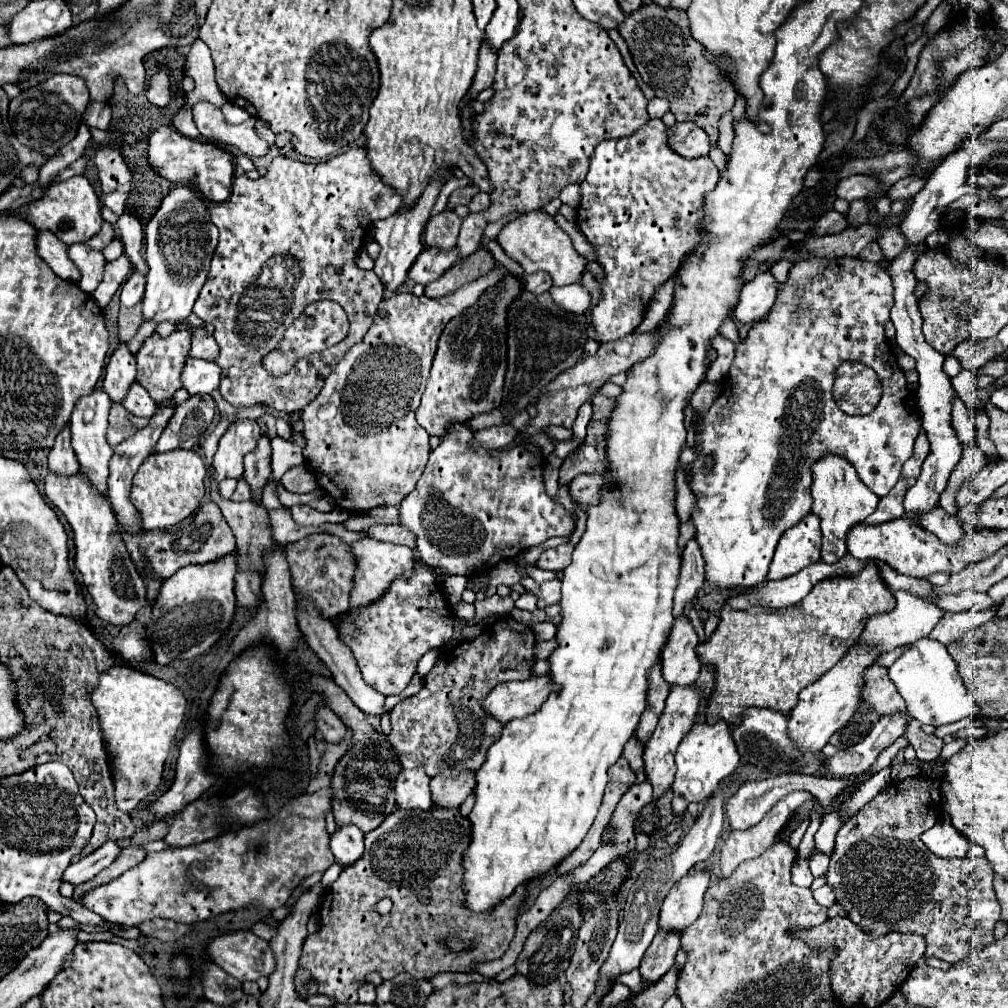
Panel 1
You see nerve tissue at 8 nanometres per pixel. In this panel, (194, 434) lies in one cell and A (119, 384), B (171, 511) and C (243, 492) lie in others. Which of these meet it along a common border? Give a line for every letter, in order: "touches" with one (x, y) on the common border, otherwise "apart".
A: apart
B: touches (175, 448)
C: apart

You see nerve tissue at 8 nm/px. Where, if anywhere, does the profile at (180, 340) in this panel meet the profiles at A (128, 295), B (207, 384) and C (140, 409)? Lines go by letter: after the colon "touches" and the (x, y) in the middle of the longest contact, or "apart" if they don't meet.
A: apart
B: touches (181, 371)
C: touches (146, 391)

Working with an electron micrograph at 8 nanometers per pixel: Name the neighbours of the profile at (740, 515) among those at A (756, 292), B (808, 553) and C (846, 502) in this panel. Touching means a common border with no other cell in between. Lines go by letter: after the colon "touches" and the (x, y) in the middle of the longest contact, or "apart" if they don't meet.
A: touches (775, 297)
B: touches (779, 541)
C: touches (849, 464)

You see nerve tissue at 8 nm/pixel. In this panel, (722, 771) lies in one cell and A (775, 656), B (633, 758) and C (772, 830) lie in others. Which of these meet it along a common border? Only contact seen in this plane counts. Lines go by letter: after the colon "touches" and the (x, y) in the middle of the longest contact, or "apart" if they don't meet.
A: touches (718, 721)
B: apart
C: apart

